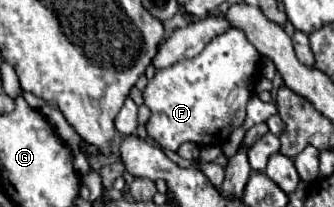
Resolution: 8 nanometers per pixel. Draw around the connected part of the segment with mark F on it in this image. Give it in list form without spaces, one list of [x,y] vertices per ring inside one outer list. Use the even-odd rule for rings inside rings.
[[[229,29],[215,37],[197,57],[159,69],[143,89],[145,105],[151,109],[149,137],[163,149],[177,151],[181,143],[225,145],[231,131],[245,121],[245,107],[257,83],[261,55],[241,29]]]

